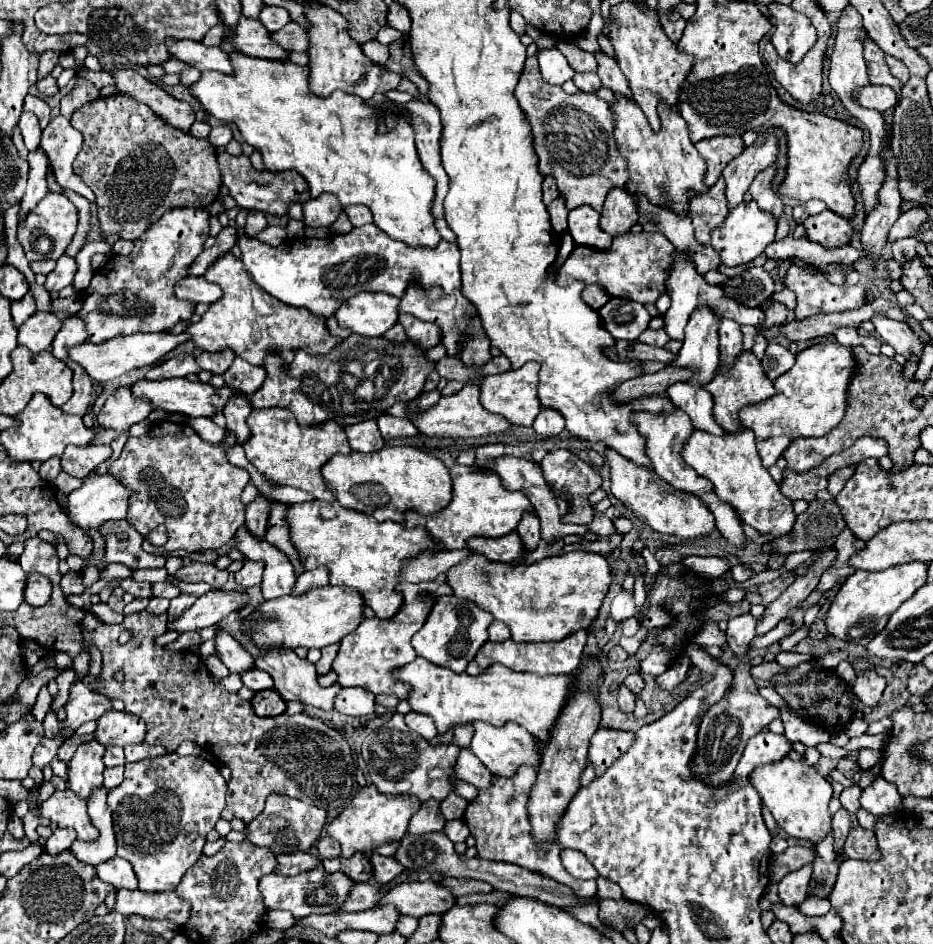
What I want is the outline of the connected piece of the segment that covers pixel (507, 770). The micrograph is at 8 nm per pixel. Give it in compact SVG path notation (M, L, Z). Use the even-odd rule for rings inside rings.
M474 722L474 736L470 742L470 750L480 758L480 762L496 776L514 776L516 768L522 764L538 766L538 746L534 742L534 736L528 734L528 730L522 730L522 726L514 722L506 722L506 726L490 726L486 722Z

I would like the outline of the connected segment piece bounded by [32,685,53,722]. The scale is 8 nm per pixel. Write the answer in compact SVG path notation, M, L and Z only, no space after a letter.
M43 686L39 691L37 700L32 709L33 716L36 718L36 720L41 722L44 720L46 714L50 710L52 700L53 698L50 696L47 686Z

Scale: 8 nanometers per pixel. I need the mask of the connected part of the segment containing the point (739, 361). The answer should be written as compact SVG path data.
M742 350L740 356L734 360L734 364L728 368L724 364L720 364L716 376L712 378L712 382L706 384L706 390L712 394L714 398L714 418L716 422L728 430L728 432L736 432L742 428L740 420L738 420L738 410L746 404L756 404L756 402L762 402L770 396L776 394L776 388L774 384L766 378L764 370L762 370L762 364L760 360L756 358L754 352L748 352L748 350Z

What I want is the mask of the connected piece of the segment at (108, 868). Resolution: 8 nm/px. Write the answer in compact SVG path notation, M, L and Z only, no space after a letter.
M116 856L108 862L102 862L96 866L98 870L98 876L100 880L112 884L116 890L120 888L128 888L128 890L134 890L138 886L138 878L130 866L130 862L126 862L124 858Z

